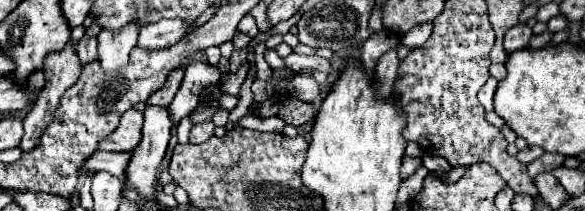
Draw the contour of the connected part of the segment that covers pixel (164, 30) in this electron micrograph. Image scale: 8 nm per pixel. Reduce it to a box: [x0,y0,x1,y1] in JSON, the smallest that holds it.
[137,19,191,49]

